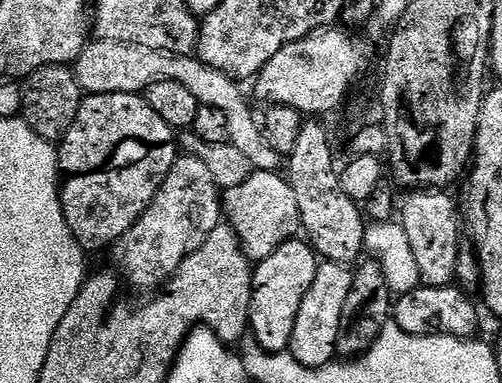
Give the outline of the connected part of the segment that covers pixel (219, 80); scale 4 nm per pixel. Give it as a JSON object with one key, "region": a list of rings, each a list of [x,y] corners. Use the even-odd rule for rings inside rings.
{"region":[[[89,42],[84,52],[77,57],[74,64],[76,80],[80,82],[81,91],[97,95],[98,93],[130,93],[138,95],[150,85],[158,85],[158,81],[178,81],[178,85],[190,89],[194,97],[198,97],[201,107],[213,107],[225,115],[230,121],[230,137],[228,142],[234,145],[250,161],[253,171],[279,172],[282,167],[282,156],[266,141],[260,132],[260,124],[248,108],[248,99],[240,92],[241,84],[237,80],[218,73],[218,69],[210,69],[198,57],[192,55],[167,55],[165,51],[142,49],[129,43]]]}

